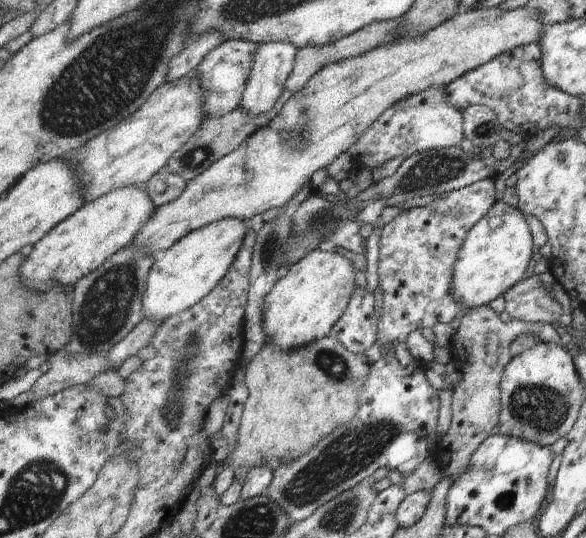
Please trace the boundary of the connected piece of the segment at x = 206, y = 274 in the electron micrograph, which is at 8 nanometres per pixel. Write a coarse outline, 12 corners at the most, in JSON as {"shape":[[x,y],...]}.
{"shape":[[223,219],[154,261],[146,317],[194,307],[219,286],[250,224]]}

